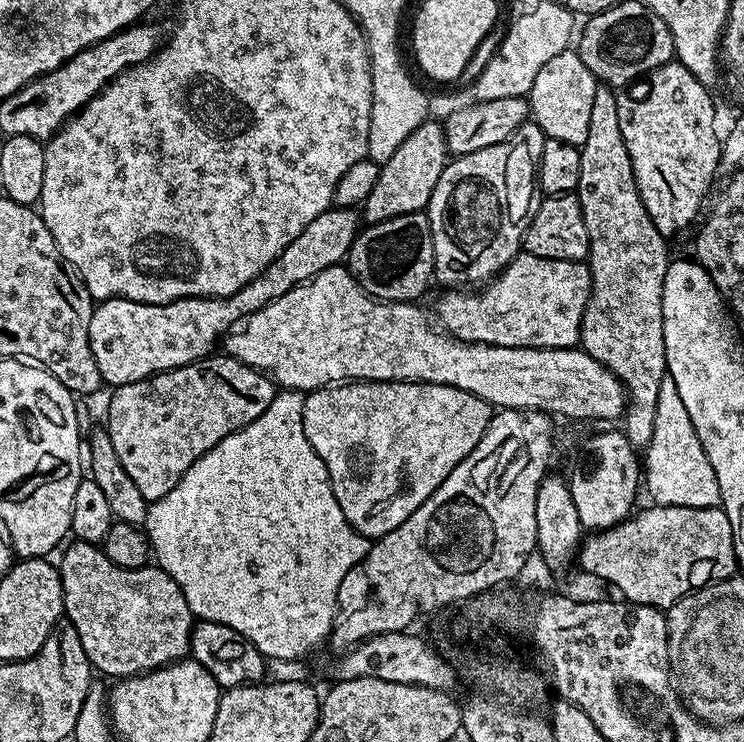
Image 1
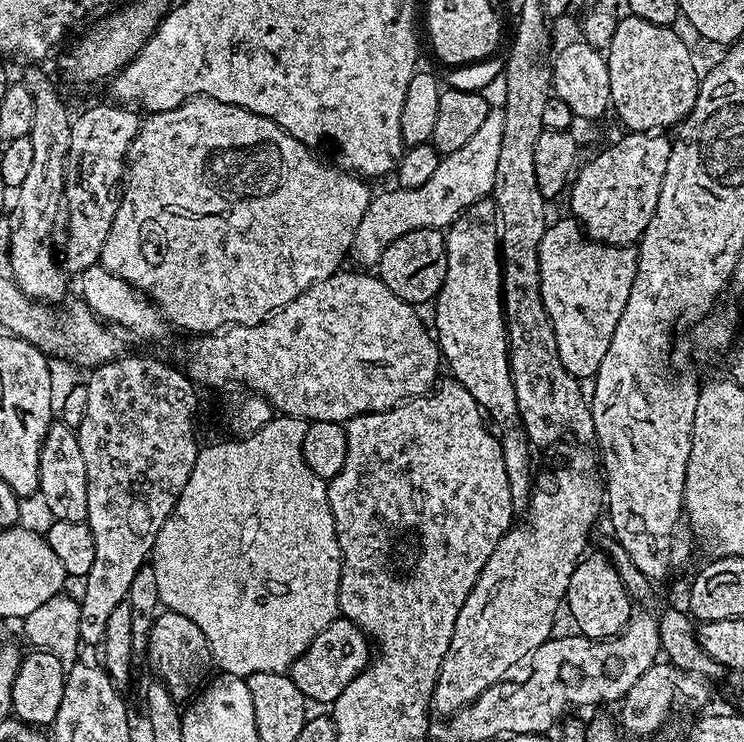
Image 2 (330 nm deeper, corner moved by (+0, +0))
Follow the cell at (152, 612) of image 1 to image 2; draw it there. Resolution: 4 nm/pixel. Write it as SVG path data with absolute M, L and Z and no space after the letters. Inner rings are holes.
M167 610L163 611L152 625L146 659L158 674L157 679L167 686L170 696L179 704L187 703L203 687L204 678L213 665L202 630L185 615Z

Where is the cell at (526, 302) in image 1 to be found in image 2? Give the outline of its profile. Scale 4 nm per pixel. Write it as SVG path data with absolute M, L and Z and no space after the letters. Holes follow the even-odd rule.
M553 219L546 234L542 234L542 246L538 250L542 302L554 326L554 338L558 342L562 366L566 366L566 370L577 378L592 378L595 377L598 366L602 366L602 358L606 358L610 338L614 338L614 326L618 326L618 318L622 318L622 310L626 310L626 298L630 298L630 286L634 286L637 249L589 240L575 219L567 219Z

